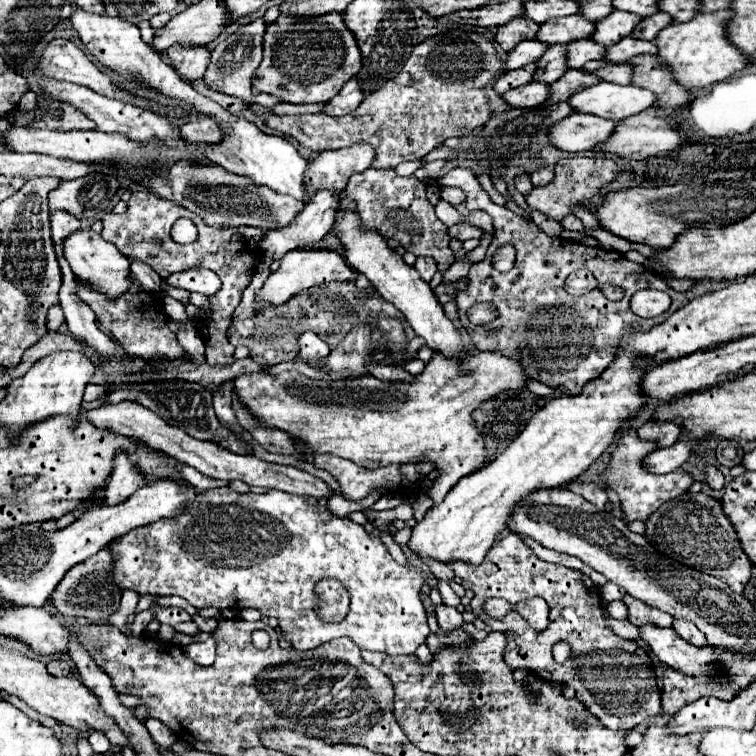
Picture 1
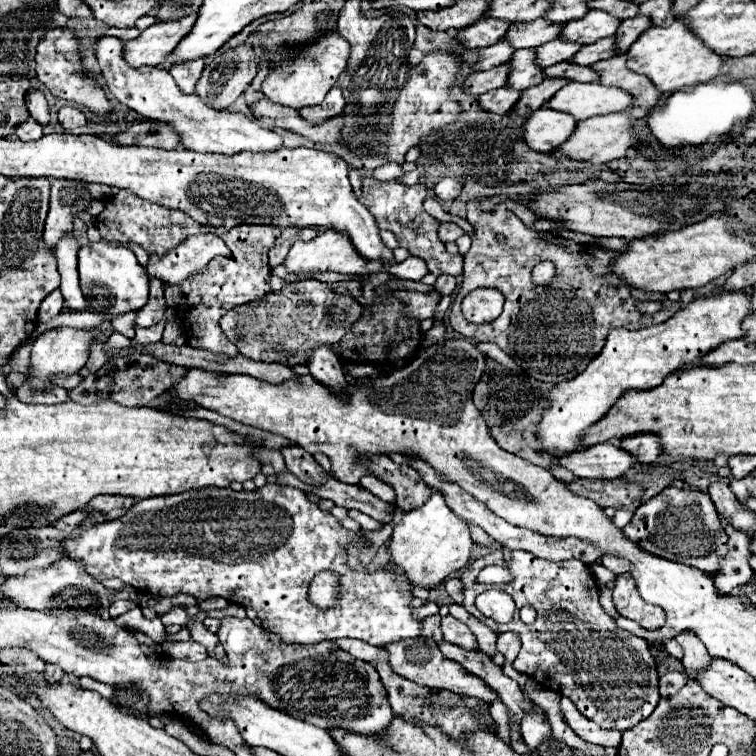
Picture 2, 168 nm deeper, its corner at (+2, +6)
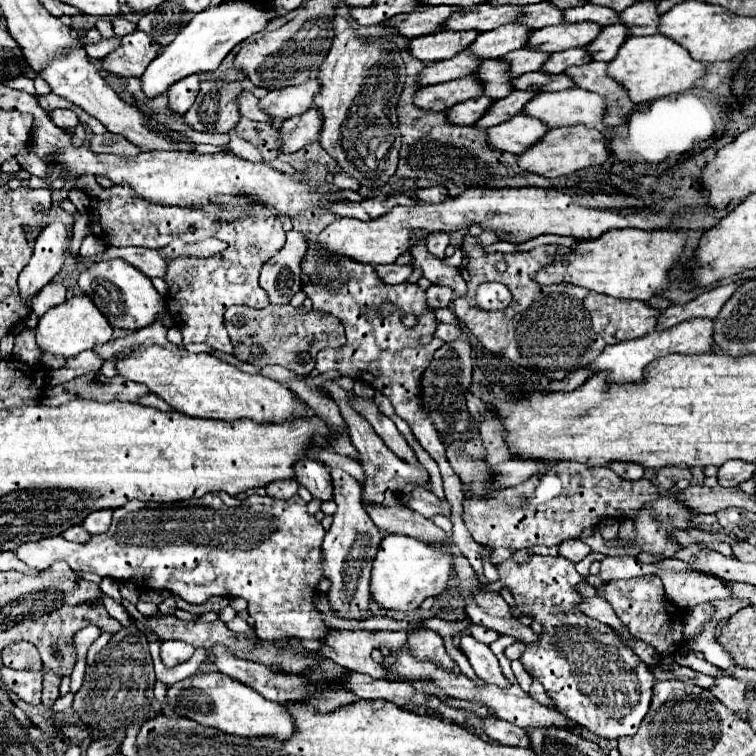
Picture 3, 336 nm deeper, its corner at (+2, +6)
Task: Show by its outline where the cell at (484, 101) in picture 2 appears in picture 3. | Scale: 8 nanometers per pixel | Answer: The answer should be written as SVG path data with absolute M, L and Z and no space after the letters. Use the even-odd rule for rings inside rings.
M489 96L465 100L449 110L449 120L457 122L457 124L475 124L487 112L487 108L491 104L493 104L493 100Z

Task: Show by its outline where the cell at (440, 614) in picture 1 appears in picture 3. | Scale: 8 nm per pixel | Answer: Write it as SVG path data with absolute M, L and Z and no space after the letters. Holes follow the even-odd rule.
M461 634L459 638L459 648L461 652L467 656L467 660L471 662L475 674L485 680L485 682L493 682L501 688L507 688L511 686L511 682L503 676L501 668L499 668L499 662L495 658L495 654L489 650L487 644L481 644L477 642L473 636L469 634Z

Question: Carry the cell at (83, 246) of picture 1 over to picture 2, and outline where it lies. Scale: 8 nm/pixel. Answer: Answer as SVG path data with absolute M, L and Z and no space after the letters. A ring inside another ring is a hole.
M97 242L79 250L79 278L85 300L95 312L101 314L125 314L137 312L147 304L149 298L149 276L137 262L135 254L115 242Z

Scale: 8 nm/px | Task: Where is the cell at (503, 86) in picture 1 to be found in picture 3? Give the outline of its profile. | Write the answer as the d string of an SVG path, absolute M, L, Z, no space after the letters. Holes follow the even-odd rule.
M471 74L443 84L423 86L415 96L415 104L425 110L449 110L459 102L479 96L483 96L483 82L475 74Z

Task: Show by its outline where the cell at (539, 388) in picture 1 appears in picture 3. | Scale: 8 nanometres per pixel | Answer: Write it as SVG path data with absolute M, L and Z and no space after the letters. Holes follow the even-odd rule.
M439 322L435 336L441 338L443 342L455 342L455 340L461 338L461 328L455 326L455 324L443 324L443 322Z

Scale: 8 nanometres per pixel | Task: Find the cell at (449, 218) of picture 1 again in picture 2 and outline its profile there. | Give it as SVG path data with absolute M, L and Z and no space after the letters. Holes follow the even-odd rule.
M441 275L435 282L435 290L441 294L441 296L447 296L447 294L453 294L453 290L456 288L456 278L449 275Z

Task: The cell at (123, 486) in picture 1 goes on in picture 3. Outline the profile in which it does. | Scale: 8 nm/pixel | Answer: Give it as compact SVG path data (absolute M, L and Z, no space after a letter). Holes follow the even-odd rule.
M95 510L85 518L83 526L89 534L101 534L111 526L111 516L113 516L113 510Z

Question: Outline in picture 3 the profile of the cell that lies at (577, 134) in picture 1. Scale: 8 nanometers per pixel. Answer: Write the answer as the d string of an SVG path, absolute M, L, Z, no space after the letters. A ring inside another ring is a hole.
M517 114L515 118L489 128L487 132L487 142L491 148L523 154L549 132L549 126L529 114Z

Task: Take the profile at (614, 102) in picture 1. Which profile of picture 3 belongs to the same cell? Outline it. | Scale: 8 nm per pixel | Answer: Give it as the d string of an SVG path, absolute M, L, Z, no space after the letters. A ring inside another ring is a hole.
M581 88L541 92L525 106L523 112L543 120L553 128L573 124L601 126L605 118L605 98Z

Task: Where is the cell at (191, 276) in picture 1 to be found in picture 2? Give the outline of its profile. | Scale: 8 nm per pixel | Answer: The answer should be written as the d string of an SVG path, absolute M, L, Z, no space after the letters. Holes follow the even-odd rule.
M217 234L191 236L165 256L151 254L147 262L147 274L151 278L159 278L165 284L179 284L189 274L195 274L207 266L211 258L221 254L221 250L229 248Z

